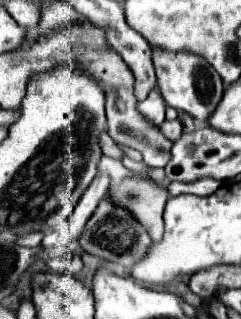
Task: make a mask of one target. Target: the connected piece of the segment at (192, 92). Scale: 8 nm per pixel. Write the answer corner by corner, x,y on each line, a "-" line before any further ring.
153,50
153,64
157,72
157,88
163,94
167,106
191,114
195,120
207,124
211,112
215,112
225,92
221,76
197,54

